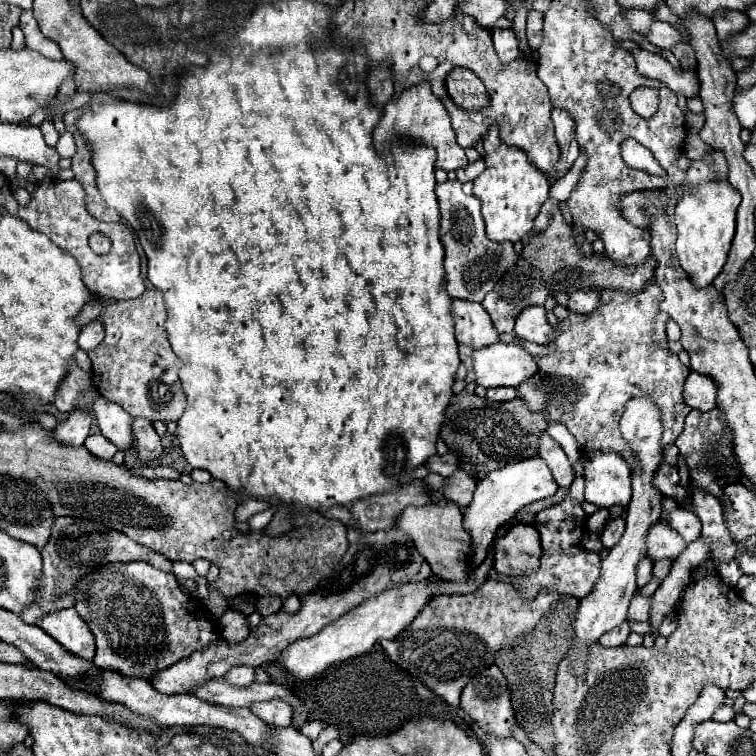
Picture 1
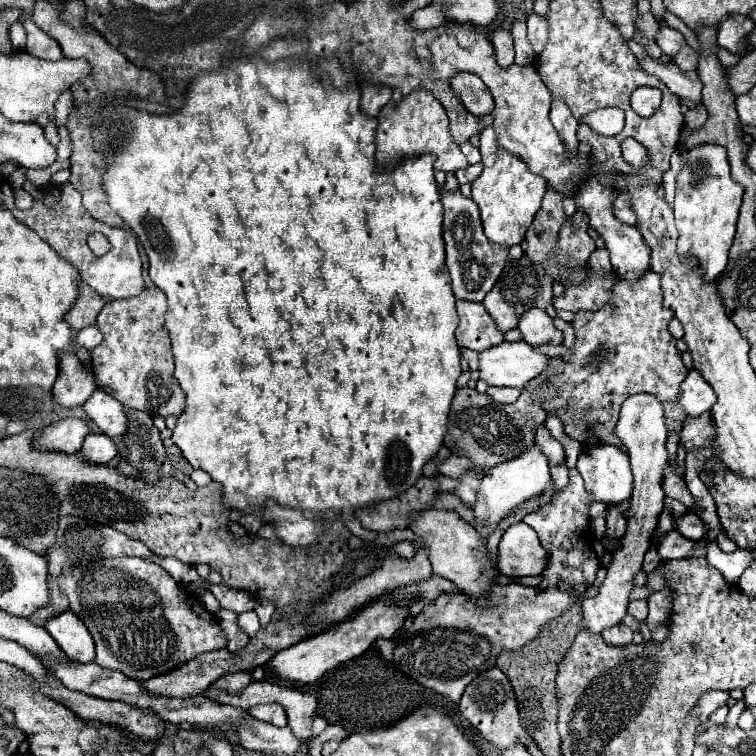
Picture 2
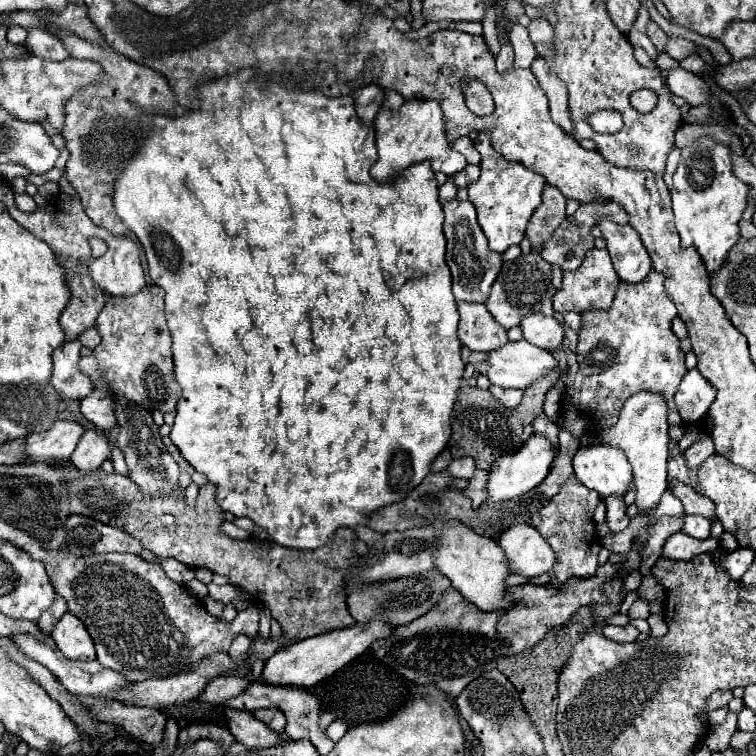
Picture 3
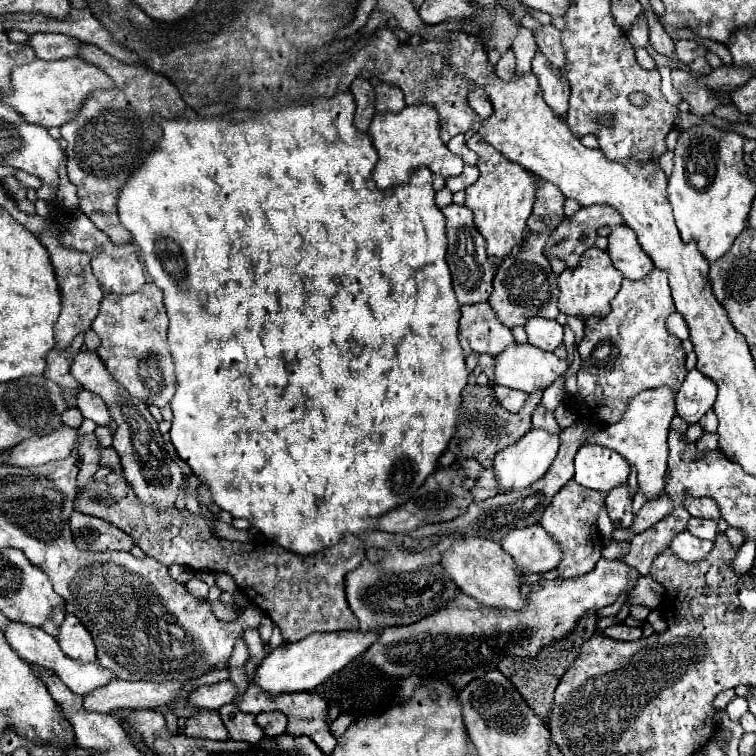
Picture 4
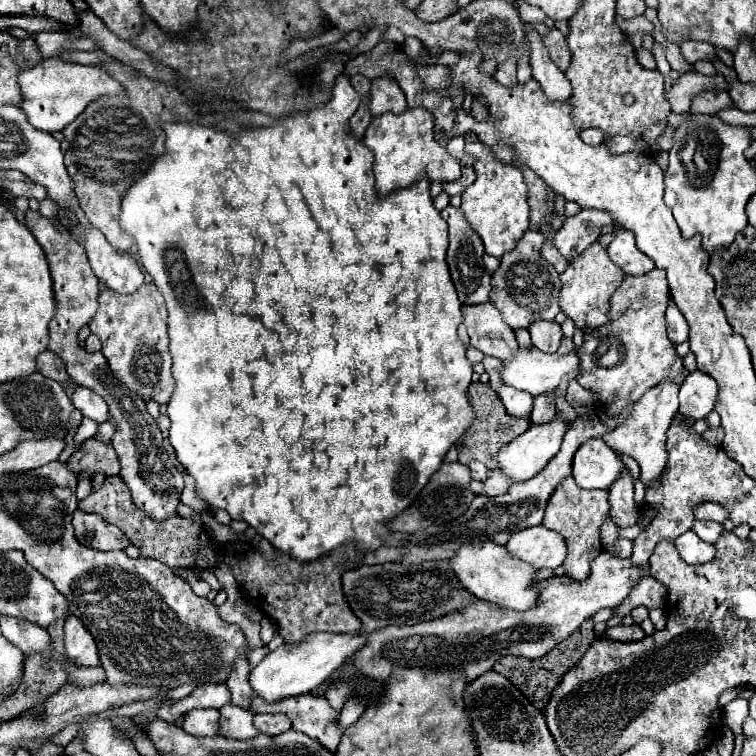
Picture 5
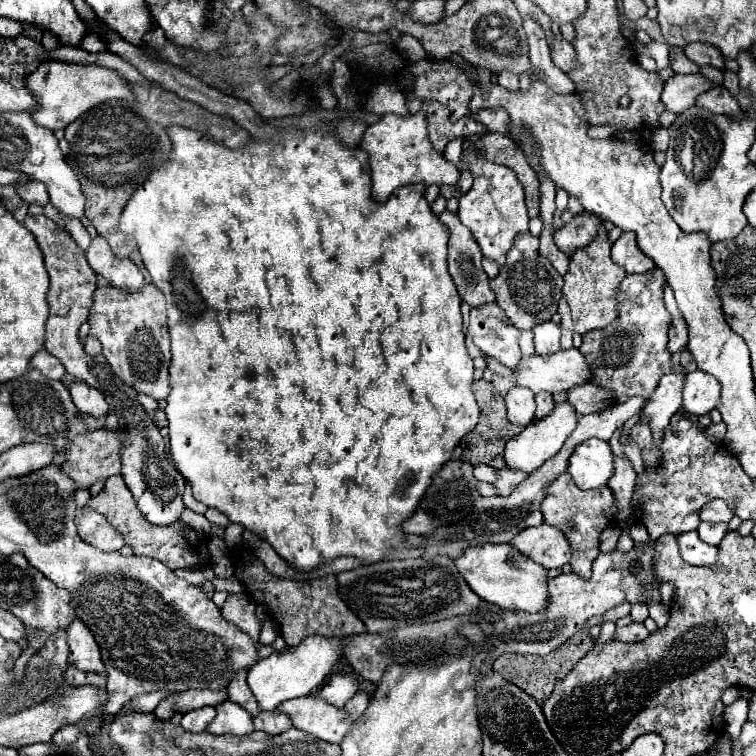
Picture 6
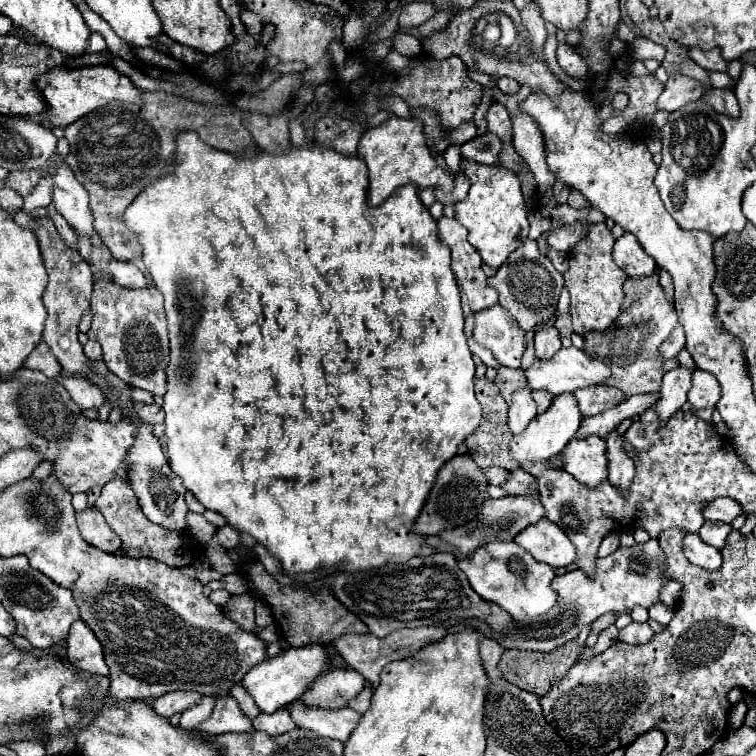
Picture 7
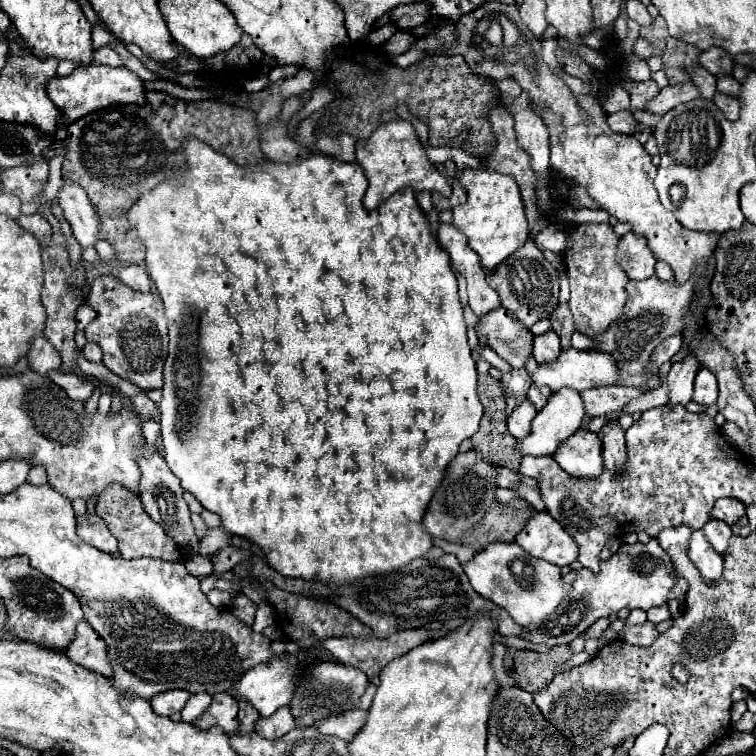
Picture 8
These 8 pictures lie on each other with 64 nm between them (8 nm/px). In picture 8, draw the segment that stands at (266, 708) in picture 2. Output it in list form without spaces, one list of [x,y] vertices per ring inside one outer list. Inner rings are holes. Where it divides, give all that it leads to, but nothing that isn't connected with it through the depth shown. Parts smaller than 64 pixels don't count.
[[[288,706],[280,708],[278,712],[274,712],[268,718],[258,718],[258,722],[254,726],[254,730],[258,734],[262,734],[264,738],[272,738],[272,740],[284,736],[286,732],[290,732],[294,728],[296,728],[296,720],[294,720],[294,716],[292,716]]]

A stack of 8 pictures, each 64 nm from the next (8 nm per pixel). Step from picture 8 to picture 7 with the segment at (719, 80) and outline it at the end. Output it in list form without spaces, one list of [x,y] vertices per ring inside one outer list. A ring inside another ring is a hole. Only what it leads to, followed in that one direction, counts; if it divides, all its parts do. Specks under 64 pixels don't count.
[[[710,72],[710,82],[716,88],[730,88],[732,86],[732,78],[726,72]]]

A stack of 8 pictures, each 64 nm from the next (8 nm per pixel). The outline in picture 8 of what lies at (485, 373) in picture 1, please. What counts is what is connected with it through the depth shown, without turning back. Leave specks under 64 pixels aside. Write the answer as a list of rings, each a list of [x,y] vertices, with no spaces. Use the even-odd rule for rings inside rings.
[[[568,348],[562,350],[560,356],[550,362],[550,364],[540,364],[538,370],[534,374],[530,374],[532,384],[536,386],[548,386],[552,392],[558,392],[560,388],[572,388],[572,390],[588,390],[588,388],[598,388],[598,386],[610,386],[618,380],[618,368],[614,364],[614,360],[608,354],[602,352],[594,352],[594,350],[576,350],[576,348]]]

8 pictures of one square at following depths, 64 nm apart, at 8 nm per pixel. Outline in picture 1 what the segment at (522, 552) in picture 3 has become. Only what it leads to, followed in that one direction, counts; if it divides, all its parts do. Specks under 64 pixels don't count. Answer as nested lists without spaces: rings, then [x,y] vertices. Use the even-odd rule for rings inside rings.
[[[516,524],[494,540],[494,568],[506,576],[538,568],[540,538],[530,524]]]

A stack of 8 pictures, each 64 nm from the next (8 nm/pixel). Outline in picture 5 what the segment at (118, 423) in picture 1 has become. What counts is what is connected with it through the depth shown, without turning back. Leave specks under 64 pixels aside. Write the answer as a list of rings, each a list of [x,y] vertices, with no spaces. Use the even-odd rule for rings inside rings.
[[[76,388],[74,394],[72,394],[72,404],[74,408],[78,408],[86,418],[102,424],[108,420],[108,406],[106,402],[102,400],[102,396],[94,394],[92,390],[88,388]]]

